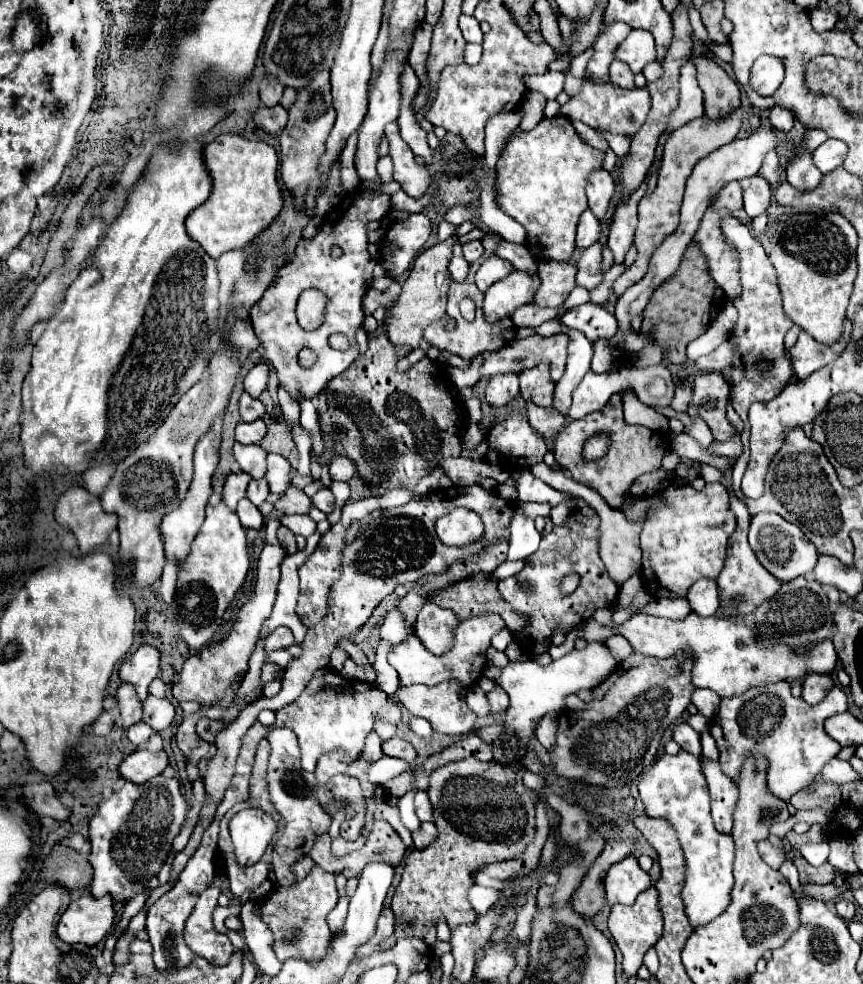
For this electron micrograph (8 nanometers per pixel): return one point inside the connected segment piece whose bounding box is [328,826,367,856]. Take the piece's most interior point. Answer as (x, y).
(340, 847)

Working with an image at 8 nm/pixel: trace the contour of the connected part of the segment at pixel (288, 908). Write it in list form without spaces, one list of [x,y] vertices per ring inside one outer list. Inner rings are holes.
[[[314,866],[312,872],[290,888],[274,888],[274,892],[258,904],[264,922],[270,926],[276,938],[274,952],[280,962],[284,958],[304,958],[304,960],[320,960],[330,942],[330,930],[326,926],[326,914],[336,906],[338,892],[334,884],[334,876],[324,872],[320,866]]]

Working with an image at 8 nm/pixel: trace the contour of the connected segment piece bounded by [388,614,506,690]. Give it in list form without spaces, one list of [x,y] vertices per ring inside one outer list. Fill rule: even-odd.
[[[497,614],[462,620],[460,626],[456,628],[454,648],[448,650],[446,654],[438,656],[438,658],[434,658],[434,654],[430,654],[414,634],[410,634],[404,642],[396,644],[388,656],[388,662],[396,668],[398,678],[400,678],[398,690],[404,686],[410,686],[410,684],[436,686],[442,680],[450,680],[450,678],[460,680],[464,686],[472,686],[482,676],[482,670],[486,666],[486,648],[490,646],[492,636],[505,627],[505,622]]]

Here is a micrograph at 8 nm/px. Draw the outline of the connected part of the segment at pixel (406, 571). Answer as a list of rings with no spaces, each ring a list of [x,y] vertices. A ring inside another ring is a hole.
[[[470,486],[470,488],[446,488],[446,490],[434,490],[430,492],[430,498],[424,498],[420,502],[408,502],[404,506],[398,508],[390,508],[390,510],[382,510],[380,518],[376,518],[374,522],[370,522],[368,526],[364,526],[364,530],[358,534],[358,538],[350,544],[346,544],[344,548],[344,558],[342,558],[342,576],[340,580],[334,582],[332,590],[330,590],[330,610],[328,616],[308,628],[306,632],[306,640],[302,642],[302,656],[292,660],[286,668],[284,668],[284,682],[282,682],[282,690],[274,696],[274,698],[258,698],[256,702],[252,702],[244,712],[240,712],[238,720],[232,722],[228,726],[228,730],[222,730],[216,736],[216,756],[210,760],[208,764],[208,772],[206,772],[206,794],[208,794],[208,802],[202,808],[200,814],[200,826],[194,828],[186,848],[182,852],[176,854],[174,862],[172,862],[172,878],[178,878],[182,868],[186,866],[186,862],[190,860],[190,856],[196,852],[196,846],[200,846],[200,838],[202,832],[206,830],[206,826],[212,822],[212,814],[216,812],[218,802],[224,796],[224,790],[228,786],[228,782],[232,780],[234,774],[234,762],[238,758],[238,750],[242,744],[242,736],[246,734],[246,728],[250,724],[256,722],[256,716],[260,710],[268,708],[278,712],[280,708],[288,706],[288,702],[294,702],[302,690],[308,684],[308,678],[312,678],[312,674],[320,668],[326,668],[330,662],[330,654],[336,648],[338,640],[348,638],[352,632],[356,632],[372,614],[372,610],[398,586],[398,584],[408,584],[408,582],[416,582],[422,576],[428,574],[444,574],[448,570],[450,564],[454,562],[464,562],[470,560],[472,556],[476,556],[478,552],[482,552],[488,544],[494,544],[498,540],[508,540],[510,538],[510,520],[514,516],[514,502],[510,504],[504,498],[496,498],[494,494],[490,494],[488,490],[484,490],[482,486]],[[454,508],[468,508],[472,512],[476,512],[484,526],[486,532],[482,536],[480,542],[470,544],[466,548],[448,548],[444,546],[434,530],[434,522],[446,514],[450,514]]]

